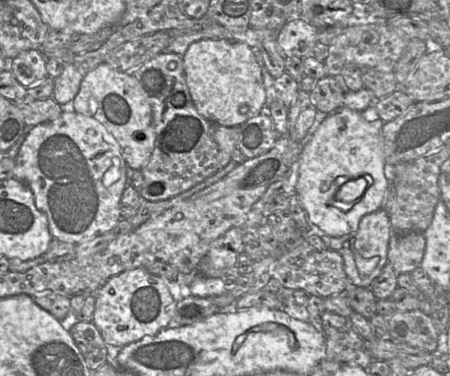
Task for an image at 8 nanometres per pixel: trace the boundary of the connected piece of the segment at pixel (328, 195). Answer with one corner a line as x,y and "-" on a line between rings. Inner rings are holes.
340,107
326,115
318,124
312,135
307,135
300,142
303,145
299,156
299,175
296,193
306,211
309,221
331,237
349,236
354,234
360,220
380,208
384,208
389,181
385,175
385,159
382,146
381,119
367,121
362,113

